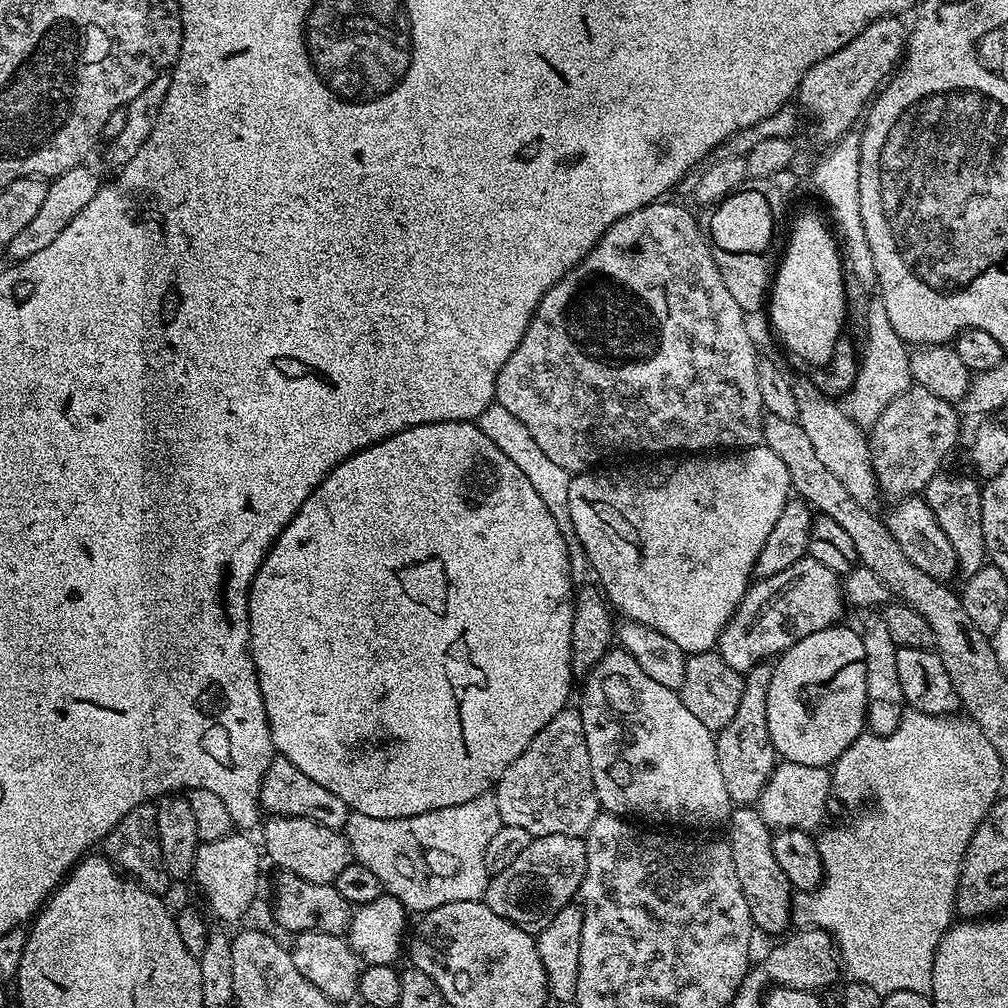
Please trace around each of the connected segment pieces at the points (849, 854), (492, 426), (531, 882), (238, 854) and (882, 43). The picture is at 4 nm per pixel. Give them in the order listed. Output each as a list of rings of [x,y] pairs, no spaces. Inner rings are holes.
[[[908,710],[905,711],[900,725],[890,735],[877,736],[875,732],[865,730],[836,759],[836,763],[831,765],[830,768],[833,793],[845,792],[848,795],[846,798],[847,806],[864,804],[868,801],[868,796],[876,796],[880,799],[880,804],[878,810],[872,812],[872,816],[868,816],[868,812],[864,812],[864,816],[860,816],[860,820],[856,820],[856,824],[852,828],[839,826],[840,828],[832,828],[829,832],[821,831],[819,833],[816,844],[821,854],[821,864],[824,867],[822,882],[812,892],[797,891],[792,897],[792,924],[820,928],[823,932],[829,932],[835,947],[838,949],[840,963],[846,976],[848,976],[847,979],[872,986],[875,991],[881,994],[897,992],[898,990],[931,993],[934,954],[938,942],[954,920],[958,878],[962,875],[960,867],[964,861],[966,846],[970,846],[970,838],[974,834],[974,830],[980,825],[982,818],[992,809],[993,804],[1001,795],[1000,779],[1006,772],[1006,765],[998,758],[994,746],[990,746],[990,742],[986,742],[986,734],[982,734],[982,730],[978,730],[976,724],[973,724],[967,718],[956,719],[952,716],[931,716],[925,712]]]
[[[493,402],[486,410],[482,410],[482,414],[478,417],[478,427],[482,430],[482,434],[486,434],[486,438],[490,438],[490,442],[494,442],[494,446],[498,446],[498,450],[502,450],[502,454],[506,454],[506,458],[510,458],[510,462],[514,462],[514,466],[518,466],[518,470],[522,470],[522,474],[526,474],[526,478],[530,481],[530,486],[534,486],[538,498],[542,498],[546,510],[550,510],[550,514],[554,514],[554,522],[558,522],[558,530],[566,542],[568,569],[572,572],[573,581],[587,581],[590,576],[588,556],[584,552],[582,542],[578,538],[570,518],[570,482],[573,473],[556,465],[539,448],[538,442],[534,442],[530,430],[526,430],[526,426],[522,426],[522,422],[518,422],[518,418],[514,418],[514,414],[510,414],[510,410],[506,410],[506,406]]]
[[[566,834],[535,837],[530,846],[526,846],[510,866],[506,866],[506,870],[489,879],[482,899],[494,914],[498,914],[498,918],[506,918],[506,922],[538,934],[554,922],[558,910],[577,899],[585,874],[586,846],[581,837],[567,837]]]
[[[229,834],[201,842],[196,851],[192,876],[208,903],[208,908],[220,920],[240,920],[252,908],[260,888],[262,852],[248,834]]]
[[[890,15],[872,20],[858,38],[846,42],[842,50],[834,50],[834,54],[822,58],[822,62],[814,62],[806,70],[795,99],[800,100],[801,109],[804,107],[817,120],[816,128],[822,139],[835,142],[853,131],[852,123],[865,115],[870,101],[893,75],[906,47],[906,24],[904,28],[902,21],[900,16]]]

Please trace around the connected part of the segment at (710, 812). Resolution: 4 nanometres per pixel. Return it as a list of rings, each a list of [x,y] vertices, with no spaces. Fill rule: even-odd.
[[[616,646],[605,652],[601,660],[597,660],[596,664],[583,677],[582,684],[584,689],[580,692],[580,703],[578,709],[582,718],[582,726],[584,727],[586,749],[589,750],[590,771],[593,775],[594,790],[597,791],[597,800],[601,809],[606,812],[613,812],[615,816],[623,816],[625,818],[637,818],[641,816],[644,820],[657,820],[660,824],[720,824],[723,825],[727,821],[734,805],[726,792],[725,783],[721,775],[721,769],[718,766],[718,757],[715,753],[716,737],[698,722],[686,710],[679,691],[675,688],[667,688],[658,682],[654,682],[654,678],[650,678],[650,674],[646,674],[646,670],[642,670],[642,666],[638,666],[638,662],[634,662],[634,658],[623,648]]]

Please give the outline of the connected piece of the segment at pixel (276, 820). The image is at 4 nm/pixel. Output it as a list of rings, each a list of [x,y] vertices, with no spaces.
[[[269,815],[263,821],[263,828],[263,855],[267,859],[269,856],[277,864],[277,869],[298,874],[298,878],[306,878],[306,882],[335,884],[338,874],[342,874],[342,870],[346,870],[346,866],[353,863],[352,848],[348,845],[343,831],[322,826],[310,818]]]

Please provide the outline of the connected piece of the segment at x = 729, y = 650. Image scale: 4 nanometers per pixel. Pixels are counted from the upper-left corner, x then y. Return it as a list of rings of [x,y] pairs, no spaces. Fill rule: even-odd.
[[[805,555],[782,574],[765,580],[756,580],[740,599],[735,614],[721,630],[718,651],[725,663],[741,674],[749,672],[756,664],[770,657],[779,657],[790,646],[802,642],[806,634],[833,627],[846,609],[842,580],[837,573],[826,570],[822,562]]]

